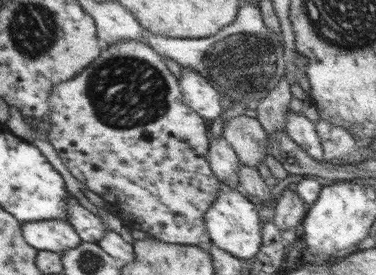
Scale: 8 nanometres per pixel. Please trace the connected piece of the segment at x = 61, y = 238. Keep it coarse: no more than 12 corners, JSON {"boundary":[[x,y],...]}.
{"boundary":[[68,221],[21,224],[37,251],[62,254],[82,240]]}

